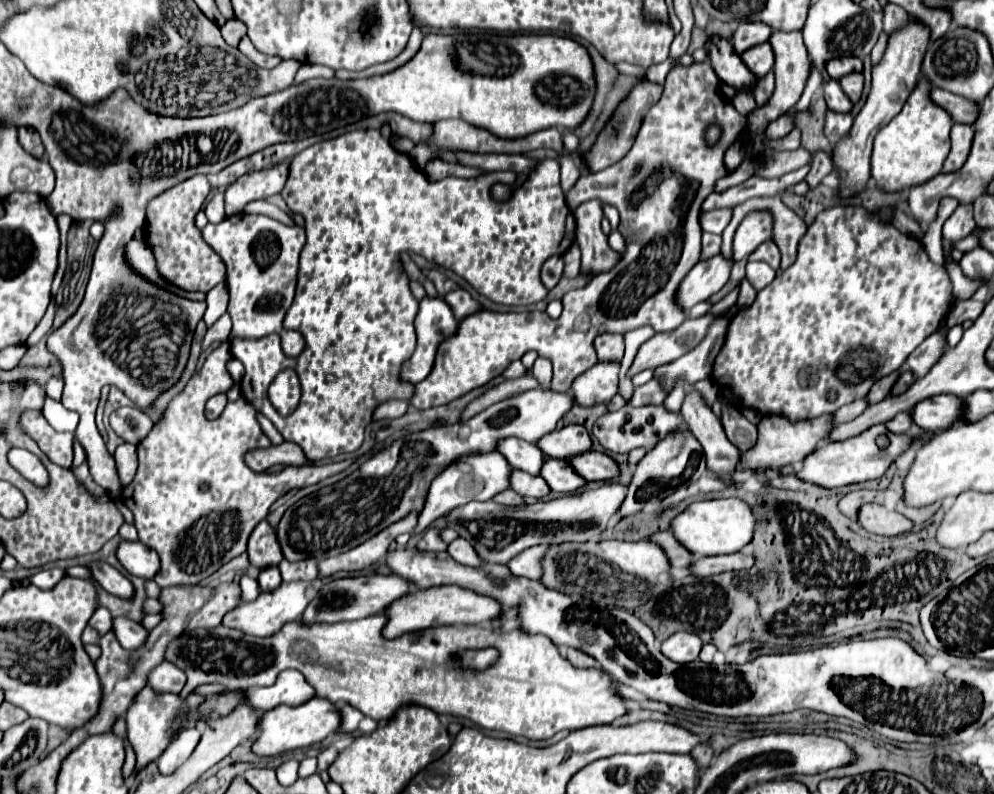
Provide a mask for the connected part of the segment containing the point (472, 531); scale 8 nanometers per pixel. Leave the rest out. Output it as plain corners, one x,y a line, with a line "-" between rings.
606,483
594,491
566,495
552,501
538,501
526,507
502,507
494,501
470,501
448,513
448,527
456,529
460,537
468,539
482,563
508,565
510,559
534,545
550,545
564,541
590,541
596,539
608,519
618,511
626,497
626,487
620,483

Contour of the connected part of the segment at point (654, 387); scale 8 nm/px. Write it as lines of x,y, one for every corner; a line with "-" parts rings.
654,377
652,381
648,381
646,385
642,387
636,387
634,389
634,397
632,397
632,403
636,407
644,407
644,405
656,405
656,403
664,403
666,399
666,391
662,387
662,383

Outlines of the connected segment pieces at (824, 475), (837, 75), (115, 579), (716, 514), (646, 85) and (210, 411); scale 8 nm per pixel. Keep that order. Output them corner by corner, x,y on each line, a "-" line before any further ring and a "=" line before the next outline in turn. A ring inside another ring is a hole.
874,425
868,431
864,431
862,435
856,435
852,439
824,443
820,447
820,451
816,451
804,459
804,469
798,471
796,475
804,481
812,481
812,483
828,487
828,489
878,479
888,471
888,467
896,461
896,457
900,457
902,453
906,453
910,449
910,445
914,441
916,441
916,437
912,437
912,435
896,435
896,433
888,431
886,425
-
880,435
888,435
888,441
890,441
888,447
878,447
876,439
=
838,57
826,63
826,71
832,79
842,79
844,75
852,73
852,71
862,71
862,61
860,59
852,59
852,57
=
90,563
88,567
92,569
94,581
98,581
108,593
120,599
134,599
134,585
118,569
110,567
108,563
=
706,499
690,503
680,515
670,523
670,531
680,541
682,547
688,547
696,557
708,555
726,555
736,553
750,543
754,529
754,515
750,507
740,499
=
642,81
642,83
638,83
638,85
634,87
634,91
630,93
630,97
618,107
618,111
614,113
612,121
610,121
610,123
606,125
606,129
598,135
598,141
596,141
596,145
592,147
592,151
584,155
586,165
588,165
590,171
594,171
594,173
596,173
596,171
602,171
602,169
614,165
616,161
620,161
620,159
630,151
630,147
632,147
632,143
634,143
634,137
636,137
636,133
638,133
638,129
640,129
640,125
642,125
642,119
646,117
646,113
650,111
650,107
660,99
660,95
662,95
662,87
656,85
656,83
650,83
650,81
=
218,393
218,395
210,397
208,403
206,403
206,417
208,417
208,419
216,419
216,417
224,411
226,403
228,403
228,399
226,399
224,393

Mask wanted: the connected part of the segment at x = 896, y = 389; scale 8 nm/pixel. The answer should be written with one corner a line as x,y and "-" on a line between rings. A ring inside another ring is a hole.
904,369
902,373
900,373
900,377
898,377
898,381
896,381
896,385
892,387
892,395
900,395
900,393
904,393
910,385
912,385
912,381
914,381
914,375
912,375
912,371
908,371
908,369

